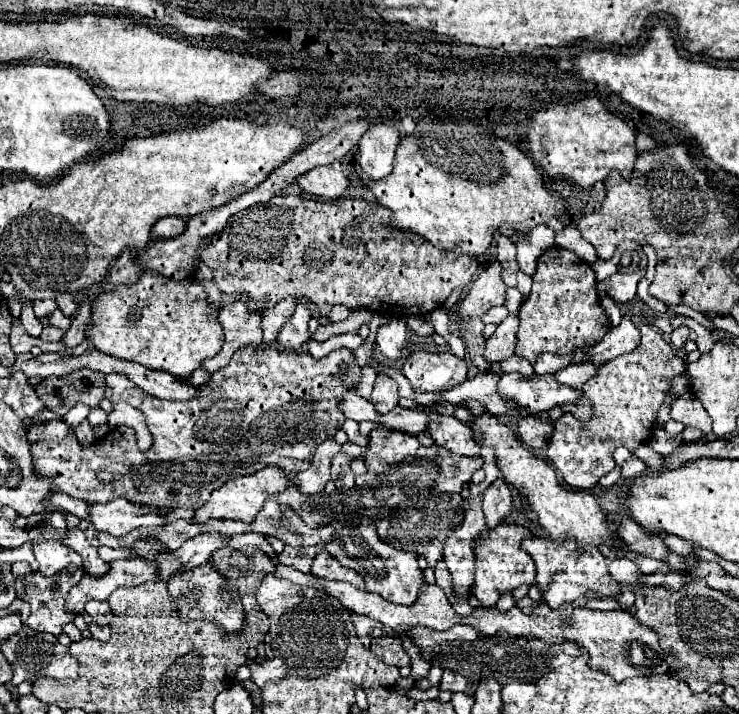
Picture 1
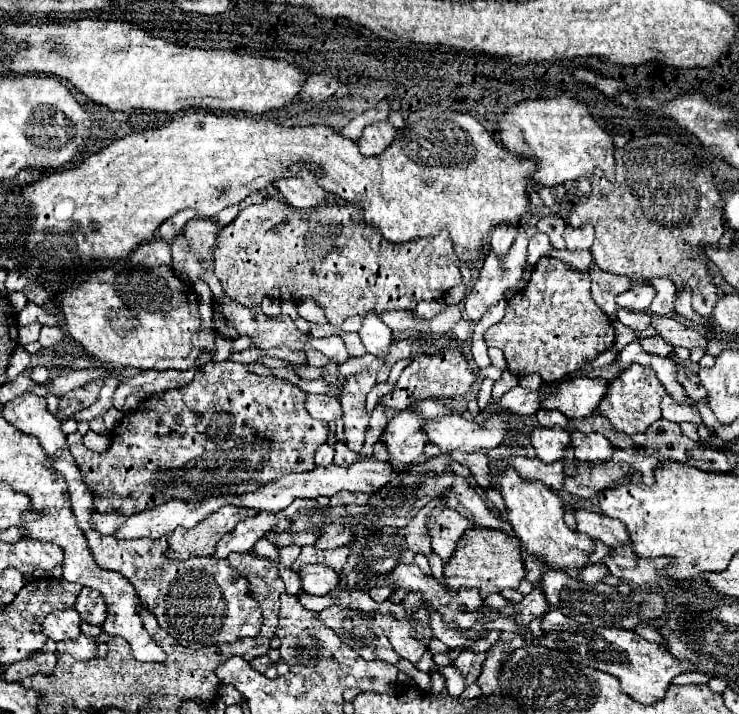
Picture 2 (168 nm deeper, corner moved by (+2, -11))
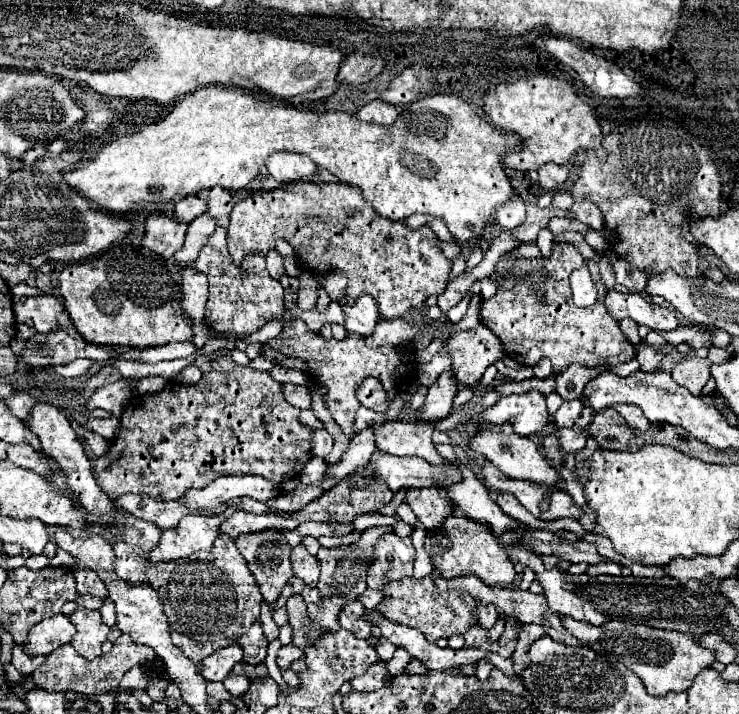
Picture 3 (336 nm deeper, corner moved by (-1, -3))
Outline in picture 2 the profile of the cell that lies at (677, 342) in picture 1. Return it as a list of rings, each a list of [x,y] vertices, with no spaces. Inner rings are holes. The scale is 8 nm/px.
[[[654,316],[652,324],[650,324],[664,340],[668,340],[672,346],[684,346],[688,350],[692,348],[700,348],[706,352],[708,340],[706,336],[692,326],[686,326],[674,318],[666,318],[666,316]]]

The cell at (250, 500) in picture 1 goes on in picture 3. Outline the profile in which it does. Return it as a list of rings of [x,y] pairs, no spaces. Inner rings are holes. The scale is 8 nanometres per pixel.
[[[189,514],[175,528],[163,530],[159,546],[149,554],[151,562],[179,560],[193,552],[213,550],[215,538],[219,538],[219,516]]]

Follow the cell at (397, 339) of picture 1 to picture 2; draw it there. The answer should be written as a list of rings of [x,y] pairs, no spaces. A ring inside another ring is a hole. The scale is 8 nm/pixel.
[[[368,312],[362,320],[362,328],[358,330],[358,336],[364,344],[364,348],[378,356],[378,358],[386,358],[388,346],[392,342],[392,330],[372,312]]]

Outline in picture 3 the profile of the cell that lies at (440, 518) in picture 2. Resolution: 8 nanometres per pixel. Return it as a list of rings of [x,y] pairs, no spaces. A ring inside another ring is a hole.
[[[411,488],[405,500],[413,508],[415,516],[425,526],[425,530],[441,526],[443,520],[453,514],[453,504],[441,498],[437,488]]]

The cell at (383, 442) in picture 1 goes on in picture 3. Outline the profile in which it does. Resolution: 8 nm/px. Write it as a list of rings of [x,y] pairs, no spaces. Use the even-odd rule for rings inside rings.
[[[451,368],[443,372],[443,376],[437,378],[437,382],[429,388],[425,402],[417,410],[421,420],[419,422],[431,422],[431,420],[441,420],[451,412],[451,402],[453,396],[457,394],[455,390],[455,378],[451,378]]]

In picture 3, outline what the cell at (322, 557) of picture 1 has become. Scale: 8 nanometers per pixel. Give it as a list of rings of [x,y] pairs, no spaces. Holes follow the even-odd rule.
[[[295,546],[291,554],[291,564],[293,564],[293,574],[301,578],[307,584],[317,584],[319,580],[319,560],[311,556],[303,546]]]

